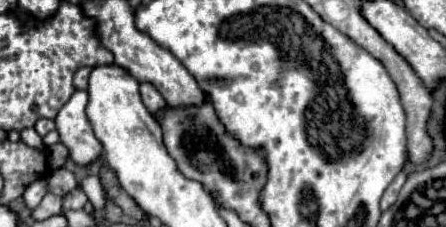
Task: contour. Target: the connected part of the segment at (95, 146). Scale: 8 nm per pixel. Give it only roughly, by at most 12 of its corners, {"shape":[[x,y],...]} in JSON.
{"shape":[[76,90],[56,116],[60,142],[78,166],[102,156]]}

